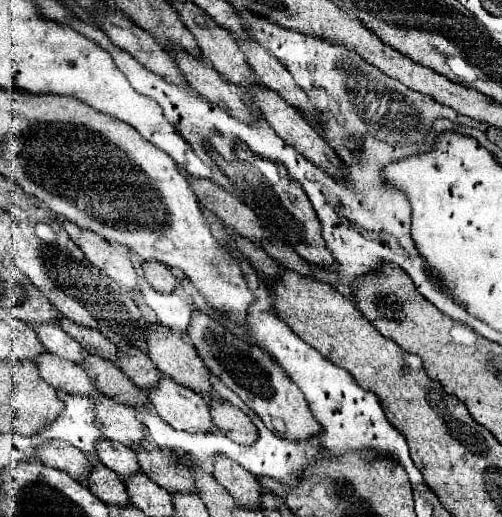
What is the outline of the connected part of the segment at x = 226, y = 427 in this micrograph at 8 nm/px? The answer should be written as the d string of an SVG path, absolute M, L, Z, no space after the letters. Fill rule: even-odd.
M211 400L211 414L213 414L213 422L215 426L229 436L233 442L241 444L241 446L251 446L257 440L257 428L251 422L251 418L235 408L229 402L219 402L219 400Z

